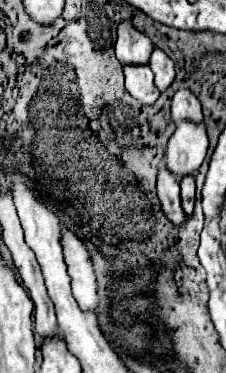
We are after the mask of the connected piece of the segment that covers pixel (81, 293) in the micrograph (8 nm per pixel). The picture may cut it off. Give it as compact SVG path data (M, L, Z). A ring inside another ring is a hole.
M62 227L60 243L64 247L64 259L68 265L68 275L72 277L74 299L78 301L82 311L98 313L98 307L100 307L98 285L96 285L96 275L94 275L94 267L92 267L88 247L68 227Z

